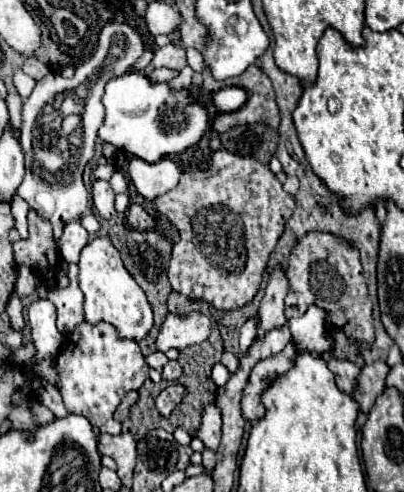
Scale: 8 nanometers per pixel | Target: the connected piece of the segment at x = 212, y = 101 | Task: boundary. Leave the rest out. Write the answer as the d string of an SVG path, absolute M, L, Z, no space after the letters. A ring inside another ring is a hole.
M128 70L126 74L112 78L106 84L106 92L102 96L102 104L106 108L106 120L98 132L98 136L116 146L124 148L126 152L142 158L142 160L160 160L168 154L184 152L186 148L194 146L202 134L206 132L210 118L216 112L234 112L246 100L246 92L242 88L224 88L212 94L208 100L194 98L188 90L186 92L170 92L168 84L150 84L146 76L136 70ZM170 112L182 112L184 122L164 126L164 118Z

